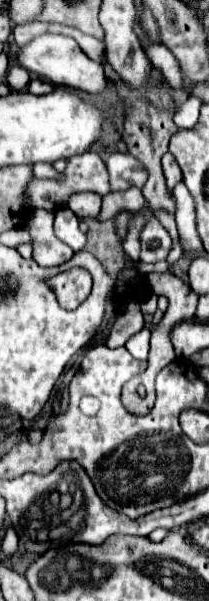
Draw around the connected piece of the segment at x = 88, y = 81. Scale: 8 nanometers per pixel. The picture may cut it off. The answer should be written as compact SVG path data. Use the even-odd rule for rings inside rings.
M40 35L32 39L26 47L20 47L16 53L16 59L22 67L26 67L30 73L36 73L38 77L48 79L56 87L70 87L88 93L90 97L102 97L102 93L108 89L108 77L104 75L104 69L100 63L88 59L84 51L78 47L78 43L64 35Z

